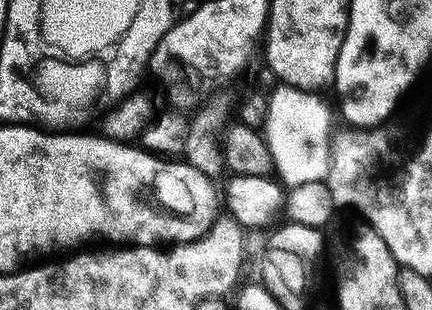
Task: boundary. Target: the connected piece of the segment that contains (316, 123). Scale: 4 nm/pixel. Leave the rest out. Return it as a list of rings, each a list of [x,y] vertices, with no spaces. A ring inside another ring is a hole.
[[[259,64],[253,88],[268,95],[268,116],[262,128],[272,151],[271,166],[281,184],[297,187],[306,181],[321,181],[328,174],[328,145],[332,115],[319,94],[297,87],[278,85],[276,74],[267,64]],[[276,86],[276,88],[274,88]],[[273,89],[273,91],[271,91]]]

